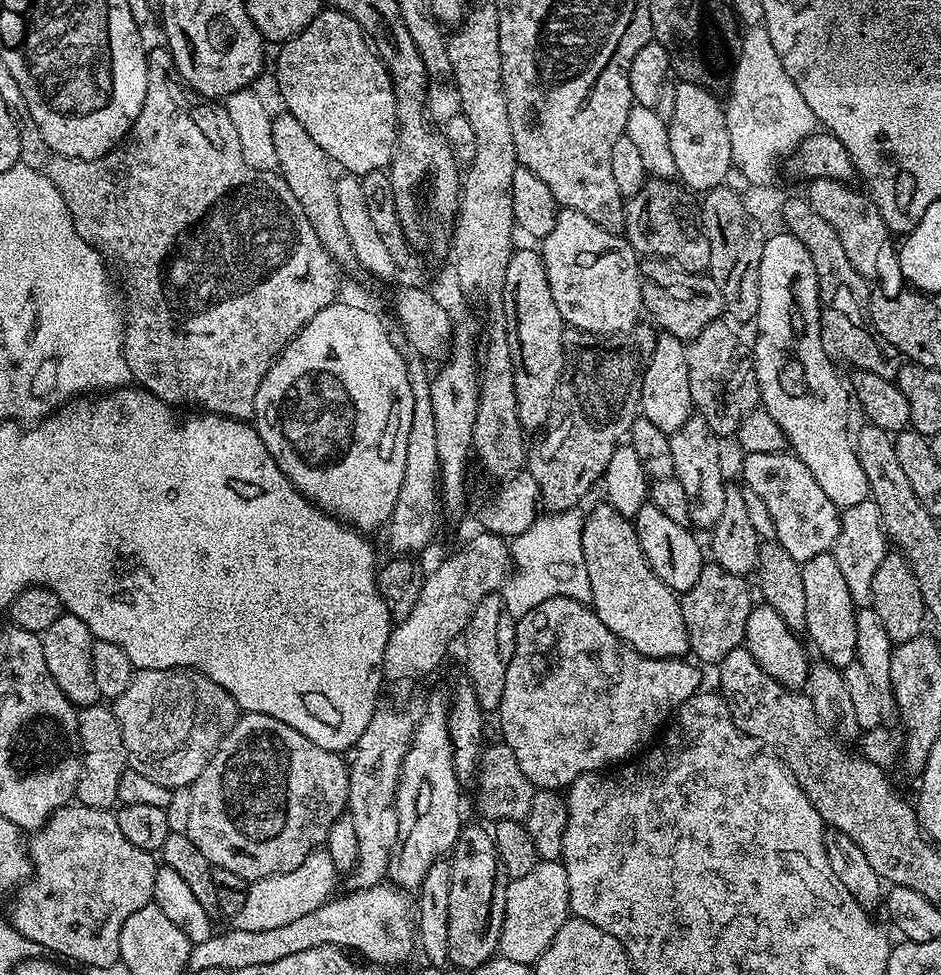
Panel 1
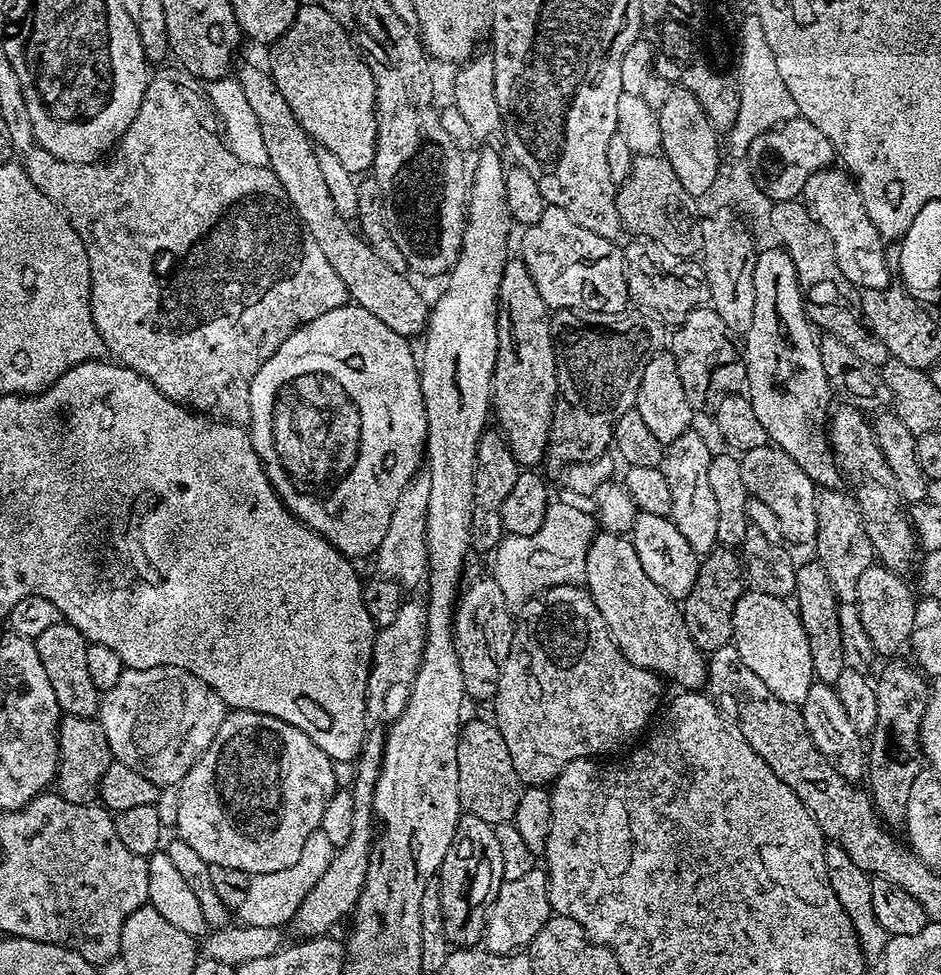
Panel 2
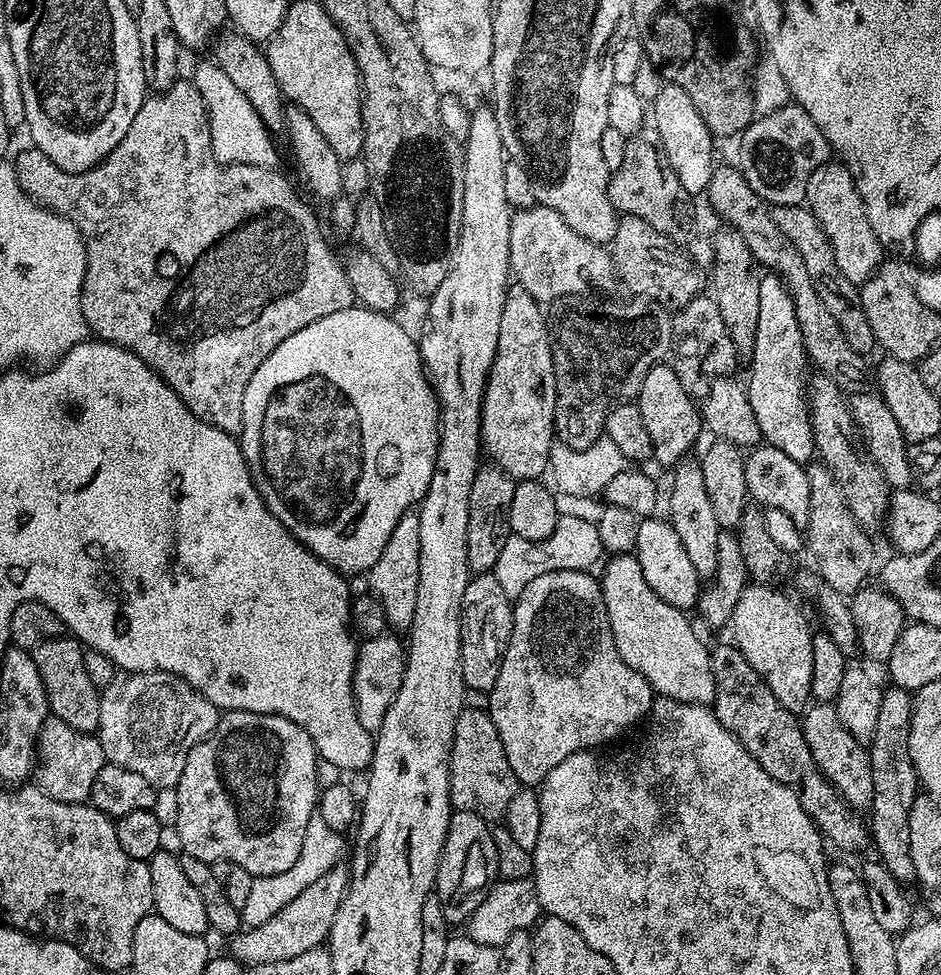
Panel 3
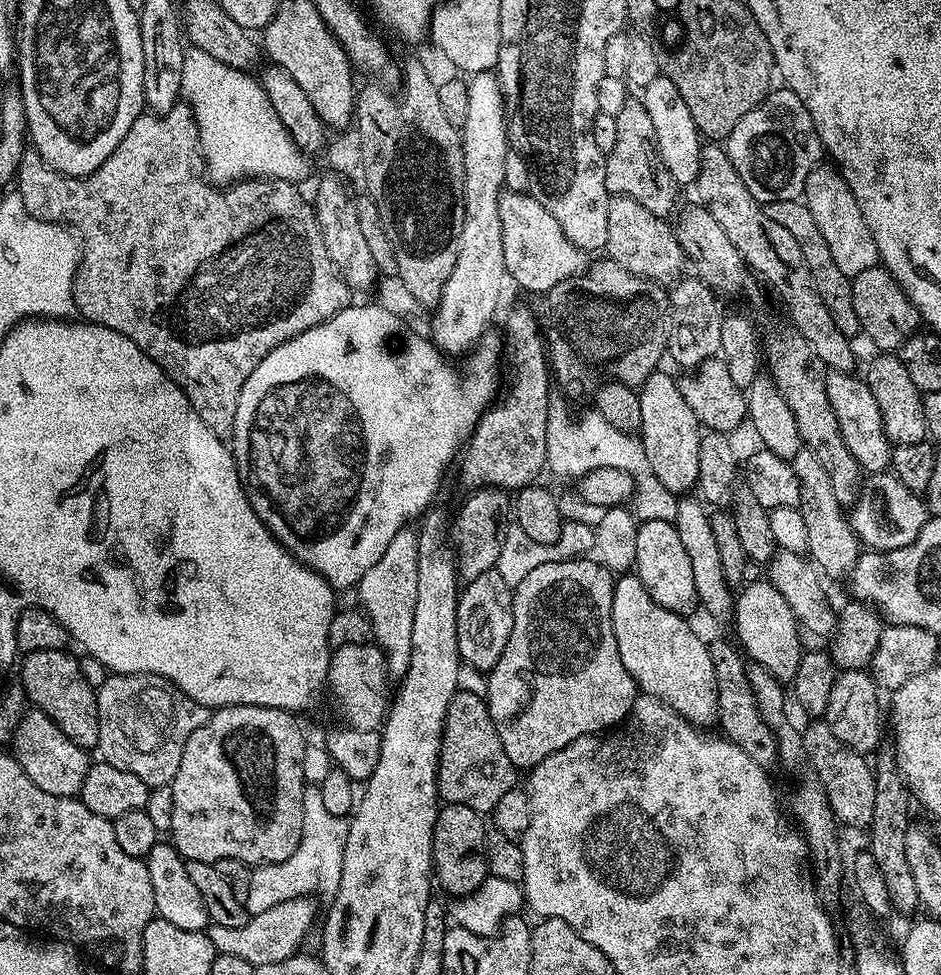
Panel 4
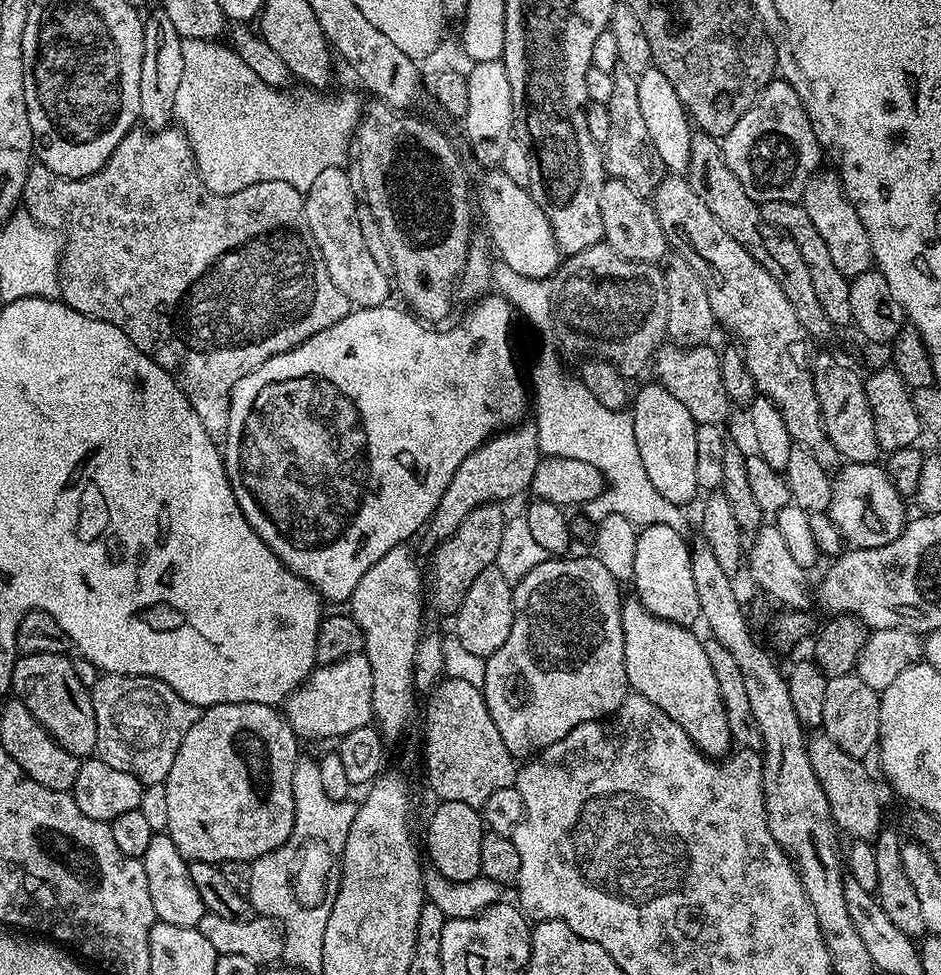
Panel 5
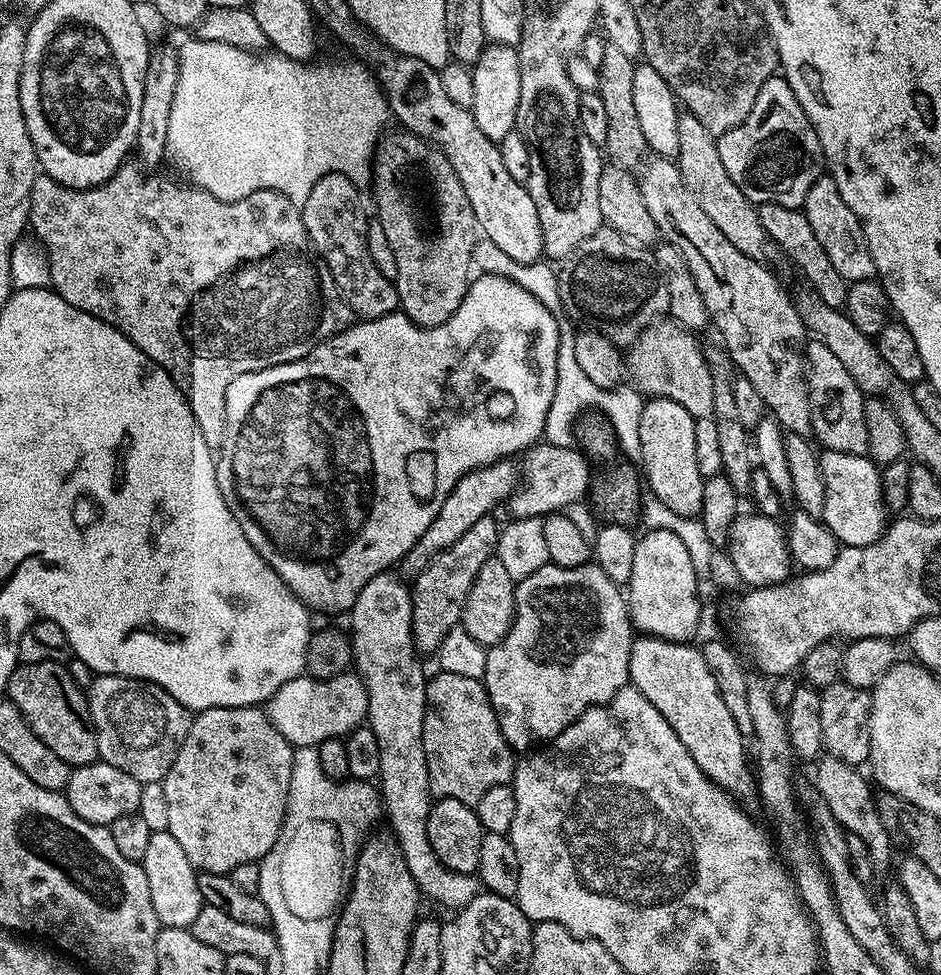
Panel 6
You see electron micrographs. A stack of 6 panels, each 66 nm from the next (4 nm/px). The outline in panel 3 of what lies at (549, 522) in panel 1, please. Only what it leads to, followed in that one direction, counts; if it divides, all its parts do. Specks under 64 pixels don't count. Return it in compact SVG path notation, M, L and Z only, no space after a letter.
M585 520L579 521L578 528L580 528L580 561L576 561L575 538L563 530L557 530L545 540L527 540L509 535L506 546L502 546L502 554L498 554L498 562L494 569L494 575L498 578L498 586L502 586L502 590L506 590L509 598L515 598L522 594L526 585L534 582L534 578L538 578L547 572L557 572L563 568L575 568L577 564L581 569L591 569L593 567L591 564L599 556L602 556L598 530L594 524Z

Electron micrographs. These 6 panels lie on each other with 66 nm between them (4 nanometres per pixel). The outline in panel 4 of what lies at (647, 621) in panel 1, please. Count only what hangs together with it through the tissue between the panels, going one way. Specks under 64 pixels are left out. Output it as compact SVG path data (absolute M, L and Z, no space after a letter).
M624 574L616 580L614 586L612 621L622 666L626 666L626 670L634 678L637 689L643 695L653 696L666 702L666 706L685 716L691 724L708 726L704 724L717 723L720 711L718 710L718 682L714 678L714 662L710 662L706 640L703 640L688 625L689 621L685 617L658 606L658 602L650 598L646 586L642 586L642 582L636 575Z

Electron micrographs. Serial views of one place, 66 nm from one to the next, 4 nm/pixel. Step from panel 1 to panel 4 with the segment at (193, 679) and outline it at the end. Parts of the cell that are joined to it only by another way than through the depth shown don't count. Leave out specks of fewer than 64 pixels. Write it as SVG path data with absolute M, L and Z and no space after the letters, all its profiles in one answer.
M122 672L119 674L109 674L102 682L102 686L96 689L96 705L98 706L98 752L101 752L103 763L110 766L118 766L118 770L126 770L136 777L142 778L142 782L148 784L149 789L162 788L171 785L174 774L178 774L178 762L182 762L182 750L186 750L186 742L190 738L190 734L194 730L198 730L198 726L202 726L208 721L210 712L204 705L194 702L189 698L180 687L171 684L166 678L162 678L153 672Z

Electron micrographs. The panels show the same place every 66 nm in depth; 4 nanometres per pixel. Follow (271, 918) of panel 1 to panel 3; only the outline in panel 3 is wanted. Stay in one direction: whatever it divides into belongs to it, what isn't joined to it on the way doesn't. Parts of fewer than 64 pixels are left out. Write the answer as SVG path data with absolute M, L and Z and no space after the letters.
M319 818L312 819L310 826L306 828L306 838L302 840L302 854L298 862L294 862L294 866L290 866L290 870L282 874L257 876L253 879L250 895L246 898L246 906L242 909L243 923L255 926L274 918L291 900L298 898L298 894L302 894L302 890L306 890L310 882L318 882L322 874L337 867L341 863L340 855L344 852L344 839L341 833L332 830L326 822L322 822Z

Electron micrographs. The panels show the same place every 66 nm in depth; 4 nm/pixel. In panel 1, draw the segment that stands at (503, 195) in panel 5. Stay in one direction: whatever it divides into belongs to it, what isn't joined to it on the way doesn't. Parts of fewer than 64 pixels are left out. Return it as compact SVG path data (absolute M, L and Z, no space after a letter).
M560 208L550 234L546 234L539 241L538 251L544 261L550 294L558 306L560 317L569 329L607 338L626 333L636 327L644 306L644 289L642 279L640 280L641 261L623 235L615 236L602 230L602 226L590 222L586 214L578 214L569 208Z

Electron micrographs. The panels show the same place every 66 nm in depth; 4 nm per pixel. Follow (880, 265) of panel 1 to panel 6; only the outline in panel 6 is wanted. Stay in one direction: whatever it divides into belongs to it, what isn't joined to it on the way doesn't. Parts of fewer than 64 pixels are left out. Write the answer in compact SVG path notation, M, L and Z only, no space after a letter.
M822 174L810 186L810 194L806 194L802 209L806 222L810 222L814 234L818 234L818 242L822 242L822 250L830 257L830 262L837 268L838 274L846 281L870 280L876 276L874 258L870 258L868 243L859 218L842 202L842 194L838 194L838 186L834 186L834 178Z

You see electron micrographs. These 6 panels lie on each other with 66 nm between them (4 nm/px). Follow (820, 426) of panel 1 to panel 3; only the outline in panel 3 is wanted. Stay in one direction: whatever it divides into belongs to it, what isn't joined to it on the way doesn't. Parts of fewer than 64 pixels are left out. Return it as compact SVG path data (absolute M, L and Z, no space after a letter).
M775 274L760 276L758 334L750 363L752 373L749 374L748 380L746 379L746 387L750 410L754 410L754 418L758 418L758 430L763 443L782 450L782 454L794 458L794 462L807 465L816 452L812 414L806 395L806 377L810 372L810 361L802 330L798 326L792 295L784 281Z

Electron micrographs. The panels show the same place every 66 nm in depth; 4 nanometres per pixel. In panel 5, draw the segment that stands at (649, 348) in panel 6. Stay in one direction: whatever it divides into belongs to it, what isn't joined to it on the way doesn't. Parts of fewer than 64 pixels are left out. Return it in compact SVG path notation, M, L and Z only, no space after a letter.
M671 342L665 343L654 357L655 379L663 384L686 410L695 418L697 424L725 423L728 411L734 408L726 394L726 386L723 385L722 370L720 369L720 352L712 349L712 346L699 348L682 348Z

